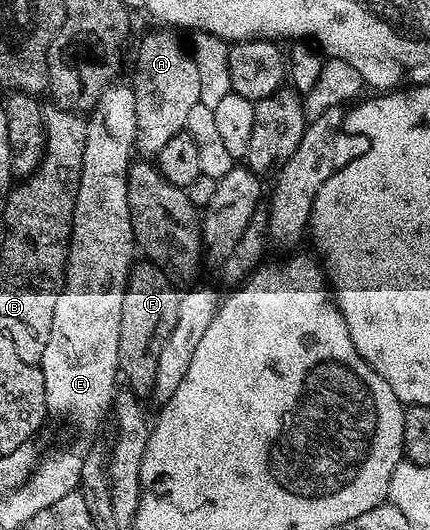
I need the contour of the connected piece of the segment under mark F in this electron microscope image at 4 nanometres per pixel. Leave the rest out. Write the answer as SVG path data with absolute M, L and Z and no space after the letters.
M141 260L130 269L129 283L125 286L123 296L123 320L119 320L119 370L124 381L125 378L129 381L126 382L128 387L138 396L148 395L152 391L158 371L159 356L162 355L163 346L167 344L168 337L175 329L181 298L176 288L178 289L174 279L160 270L154 262Z

